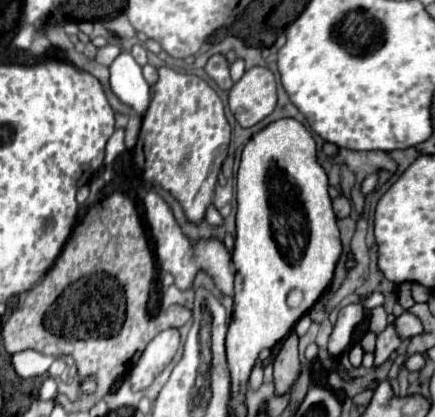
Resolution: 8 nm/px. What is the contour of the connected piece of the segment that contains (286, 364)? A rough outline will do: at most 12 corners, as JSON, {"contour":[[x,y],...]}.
{"contour":[[291,331],[273,361],[275,391],[299,377],[297,333]]}

